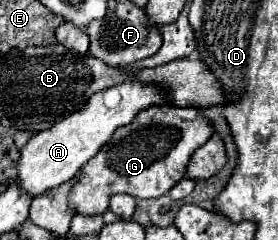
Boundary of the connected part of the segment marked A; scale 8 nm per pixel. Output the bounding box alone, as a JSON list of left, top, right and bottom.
[17,81,165,195]

